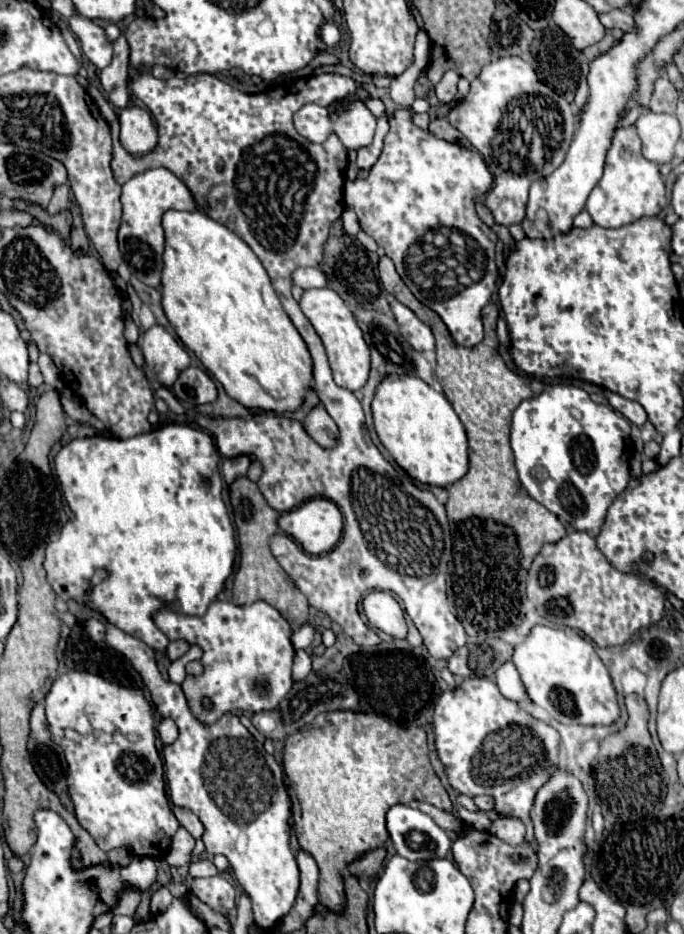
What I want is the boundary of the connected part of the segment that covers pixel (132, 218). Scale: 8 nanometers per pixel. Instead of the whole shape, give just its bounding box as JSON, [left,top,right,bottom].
[119,169,195,289]

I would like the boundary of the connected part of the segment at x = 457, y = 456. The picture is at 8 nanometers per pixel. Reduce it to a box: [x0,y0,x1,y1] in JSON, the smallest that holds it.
[371,375,469,487]

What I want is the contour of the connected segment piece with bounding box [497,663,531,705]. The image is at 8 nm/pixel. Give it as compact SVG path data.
M505 663L505 665L499 667L499 671L497 671L497 685L499 685L501 693L507 699L531 705L531 699L527 697L527 691L525 691L525 685L523 685L523 681L519 677L519 671L515 669L513 663Z

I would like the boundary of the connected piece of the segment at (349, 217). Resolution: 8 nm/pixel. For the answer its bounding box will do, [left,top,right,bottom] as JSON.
[343,209,359,237]

